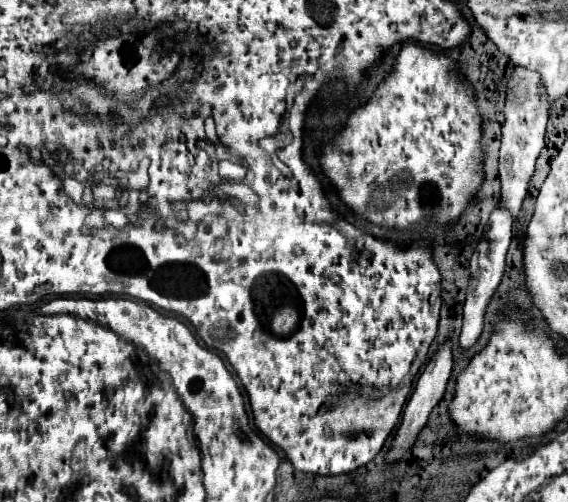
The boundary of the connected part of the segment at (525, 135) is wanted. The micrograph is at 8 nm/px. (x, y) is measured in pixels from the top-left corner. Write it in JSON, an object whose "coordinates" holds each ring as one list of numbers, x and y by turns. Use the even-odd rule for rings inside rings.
{"coordinates":[[515,69,509,79,507,103,505,103,505,125,501,137,499,153,499,177,501,177,501,197,499,207,507,209,515,219,527,197,527,187,535,171,535,161,545,145,545,125,547,125,547,103,543,89,539,87,539,75,527,69]]}

